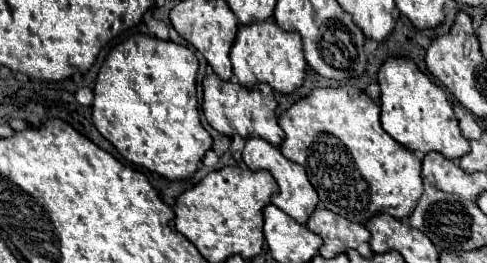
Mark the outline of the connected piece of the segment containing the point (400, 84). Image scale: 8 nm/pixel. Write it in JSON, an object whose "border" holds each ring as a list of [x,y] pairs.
{"border":[[[388,57],[378,73],[380,85],[380,121],[390,137],[394,137],[404,147],[426,155],[430,151],[440,151],[448,159],[460,159],[470,151],[468,139],[460,133],[458,119],[454,115],[452,103],[446,91],[436,85],[418,65],[408,57]]]}

